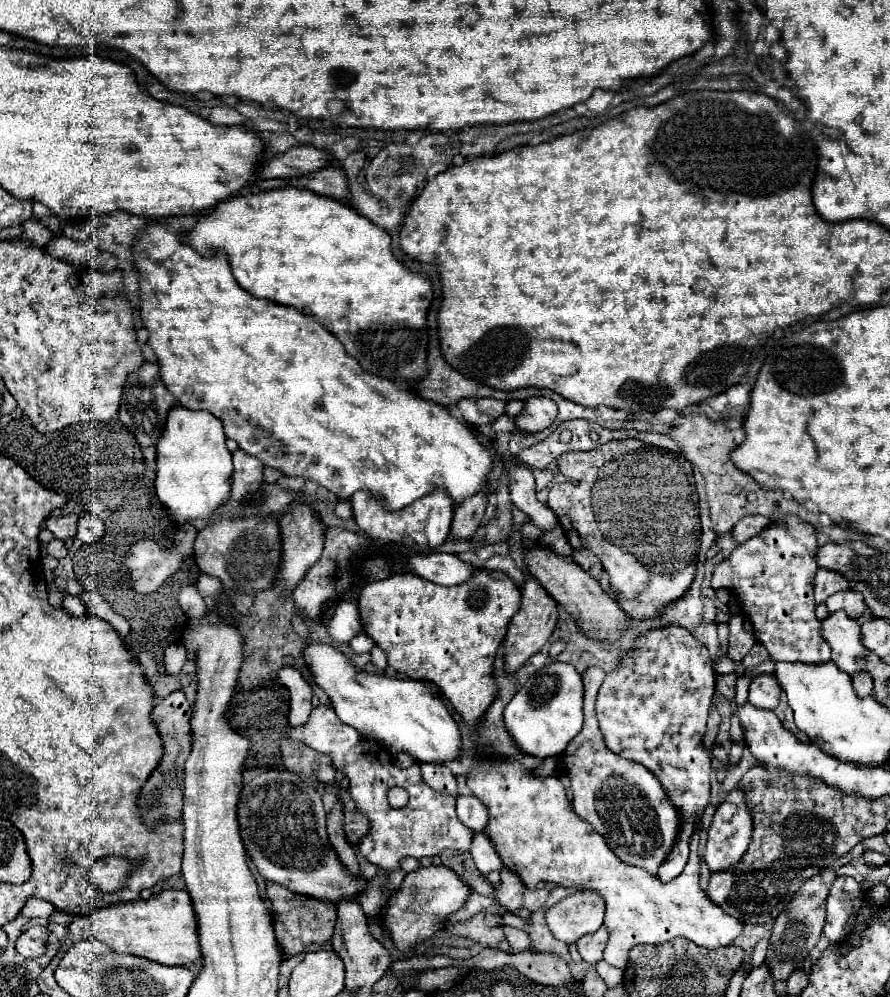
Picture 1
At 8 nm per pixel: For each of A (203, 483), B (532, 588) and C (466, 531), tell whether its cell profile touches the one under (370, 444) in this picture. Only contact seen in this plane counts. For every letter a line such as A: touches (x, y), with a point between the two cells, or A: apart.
A: touches (209, 412)
B: apart
C: touches (471, 496)

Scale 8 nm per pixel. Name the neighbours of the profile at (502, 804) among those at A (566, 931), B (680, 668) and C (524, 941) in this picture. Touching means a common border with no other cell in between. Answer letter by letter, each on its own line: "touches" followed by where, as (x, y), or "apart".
A: touches (601, 898)
B: touches (685, 863)
C: apart

